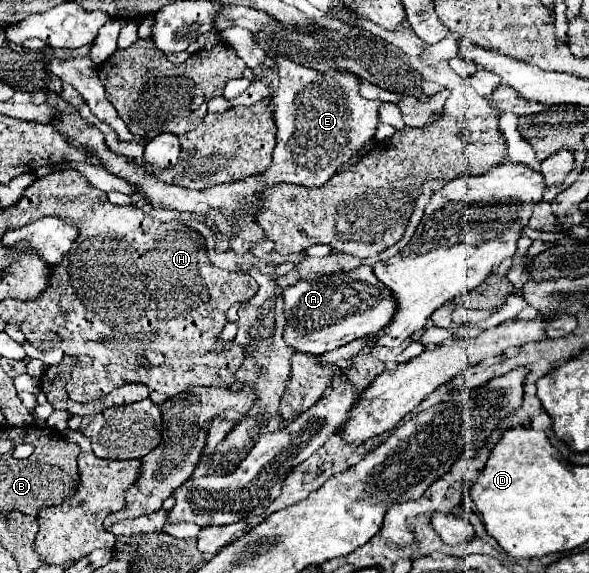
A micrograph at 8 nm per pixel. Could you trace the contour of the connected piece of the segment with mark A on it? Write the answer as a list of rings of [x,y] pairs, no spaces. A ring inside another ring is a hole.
[[[361,265],[351,271],[331,273],[329,277],[299,279],[295,285],[283,291],[285,327],[283,339],[287,347],[297,353],[321,355],[333,351],[359,337],[375,335],[381,331],[395,313],[395,301],[391,291],[373,275],[371,267]]]

